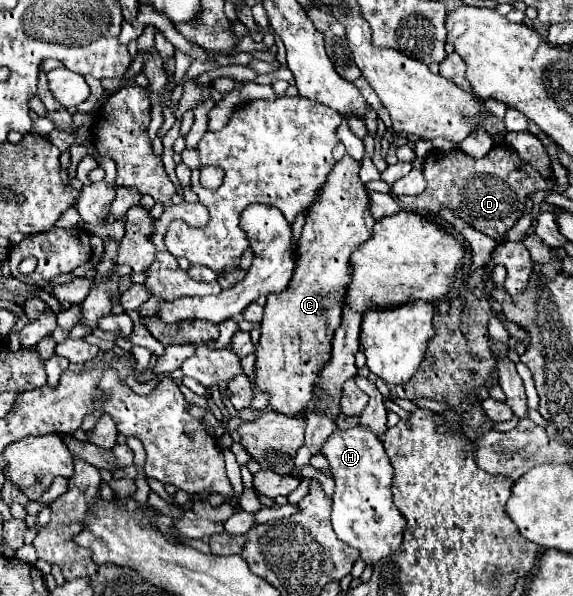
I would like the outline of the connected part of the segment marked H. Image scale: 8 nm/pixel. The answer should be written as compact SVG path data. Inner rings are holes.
M368 427L336 429L322 447L322 455L330 461L330 471L336 481L332 527L340 541L360 551L366 565L376 565L382 557L392 555L402 543L406 519L392 503L392 465L376 435Z

